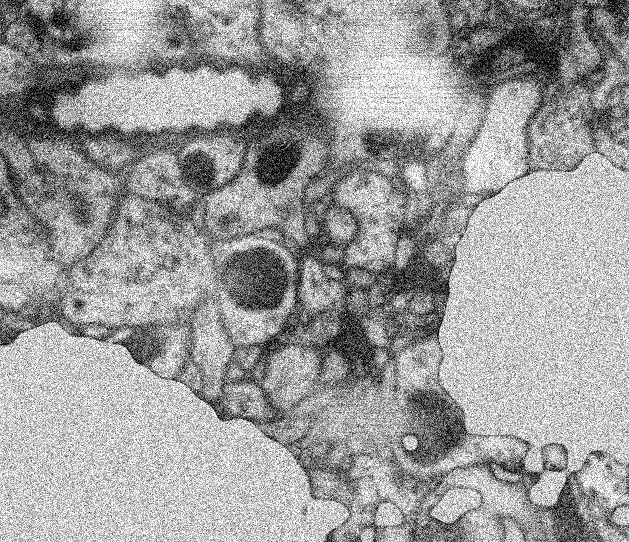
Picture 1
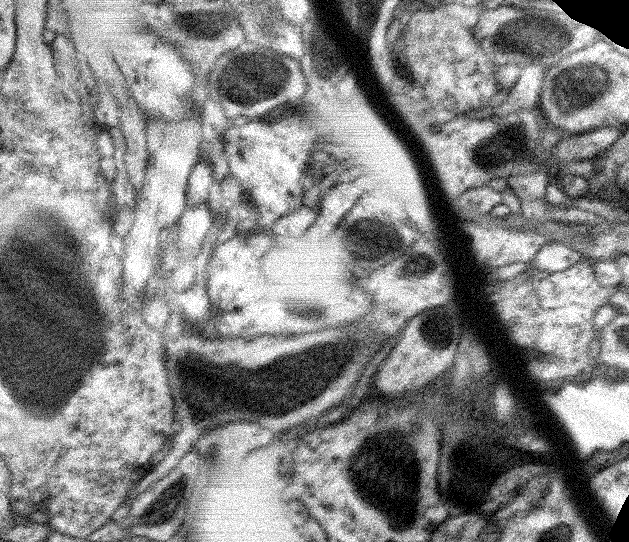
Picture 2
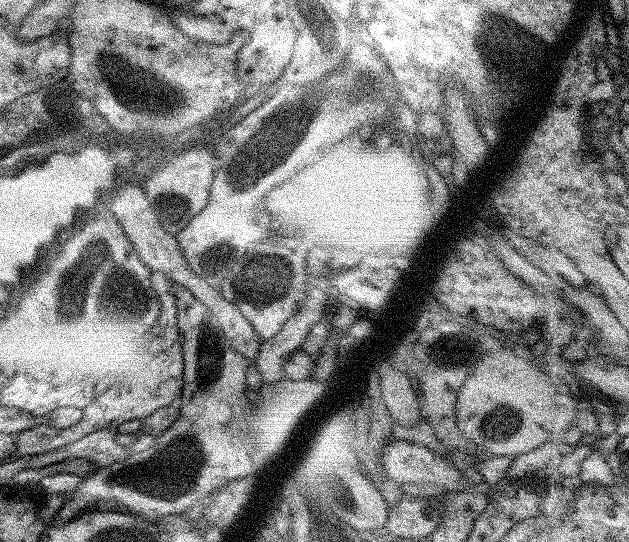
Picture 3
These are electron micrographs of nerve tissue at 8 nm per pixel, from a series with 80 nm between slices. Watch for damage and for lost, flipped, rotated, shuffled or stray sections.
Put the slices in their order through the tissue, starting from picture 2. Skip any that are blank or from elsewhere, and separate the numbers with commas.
2, 3, 1

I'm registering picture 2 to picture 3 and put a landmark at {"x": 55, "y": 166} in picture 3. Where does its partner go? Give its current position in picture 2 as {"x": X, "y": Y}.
{"x": 511, "y": 421}

